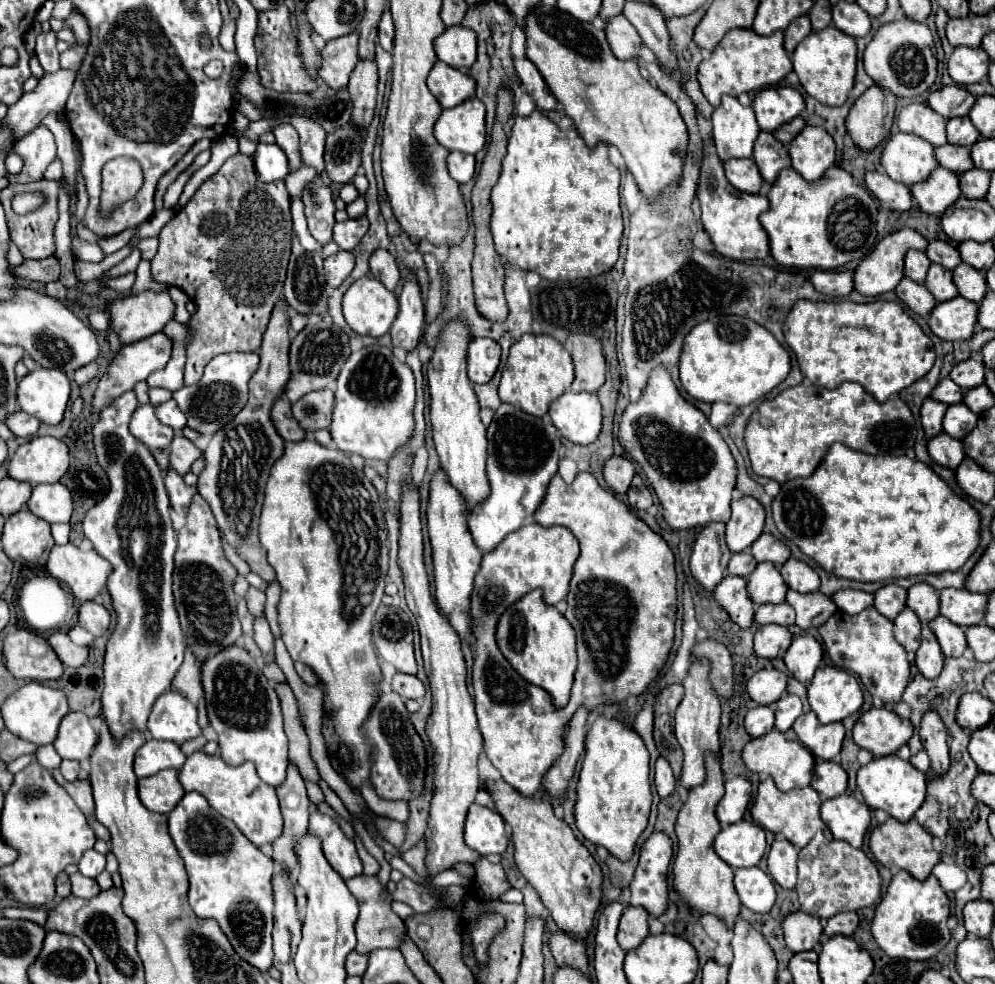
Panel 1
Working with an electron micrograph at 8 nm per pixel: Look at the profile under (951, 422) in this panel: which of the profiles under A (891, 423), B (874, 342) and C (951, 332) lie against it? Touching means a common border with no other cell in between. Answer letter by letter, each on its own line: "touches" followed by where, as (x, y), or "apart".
A: apart
B: apart
C: apart

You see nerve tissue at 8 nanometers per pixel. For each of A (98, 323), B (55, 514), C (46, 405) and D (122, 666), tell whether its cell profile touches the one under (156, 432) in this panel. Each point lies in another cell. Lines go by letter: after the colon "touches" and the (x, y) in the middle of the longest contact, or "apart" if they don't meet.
A: apart
B: apart
C: apart
D: touches (133, 434)

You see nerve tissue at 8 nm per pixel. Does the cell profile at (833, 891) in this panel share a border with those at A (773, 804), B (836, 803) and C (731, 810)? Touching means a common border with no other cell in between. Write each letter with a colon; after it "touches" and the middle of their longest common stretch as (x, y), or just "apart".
A: touches (812, 837)
B: touches (845, 841)
C: apart

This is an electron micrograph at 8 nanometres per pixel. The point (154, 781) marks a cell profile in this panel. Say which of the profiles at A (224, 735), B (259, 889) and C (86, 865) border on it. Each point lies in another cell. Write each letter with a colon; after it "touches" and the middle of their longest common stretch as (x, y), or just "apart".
A: apart
B: touches (176, 803)
C: apart

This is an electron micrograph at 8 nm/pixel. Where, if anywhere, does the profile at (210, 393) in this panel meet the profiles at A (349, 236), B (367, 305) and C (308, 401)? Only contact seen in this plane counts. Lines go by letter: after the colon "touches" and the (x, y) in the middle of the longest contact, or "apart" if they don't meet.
A: apart
B: apart
C: apart

